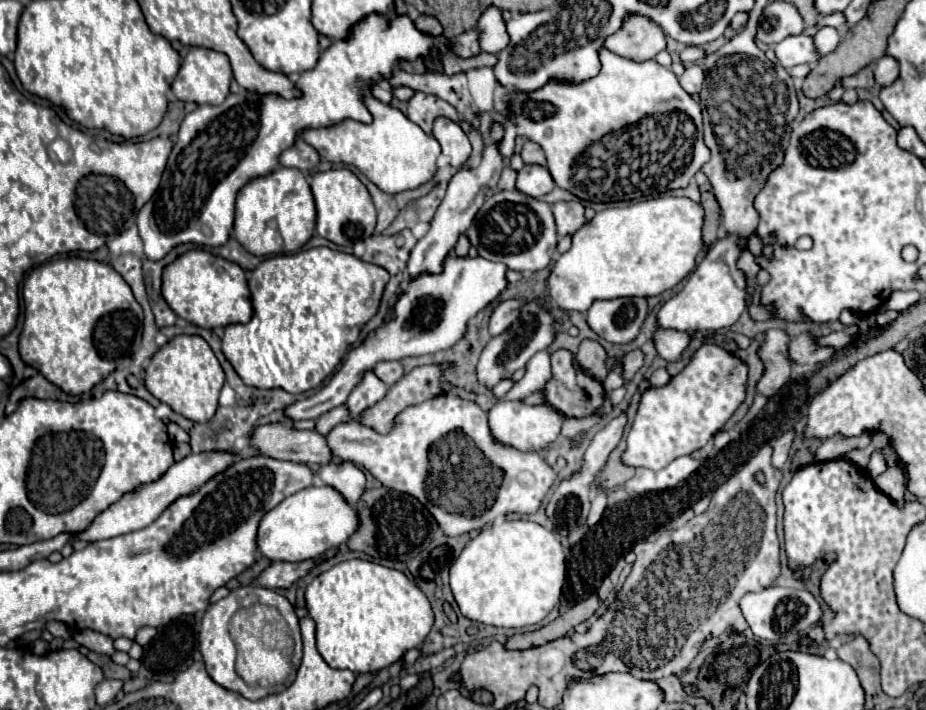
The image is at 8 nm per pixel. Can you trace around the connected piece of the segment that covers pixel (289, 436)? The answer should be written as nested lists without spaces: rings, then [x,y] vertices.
[[[280,421],[256,427],[248,439],[254,451],[274,459],[318,465],[332,461],[324,435],[320,435],[318,431],[298,431]]]

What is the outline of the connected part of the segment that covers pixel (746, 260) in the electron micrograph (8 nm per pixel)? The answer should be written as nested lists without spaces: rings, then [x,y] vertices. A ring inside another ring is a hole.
[[[742,251],[740,259],[738,259],[738,267],[746,273],[748,279],[754,279],[754,275],[760,271],[760,265],[756,265],[756,259],[752,257],[750,251]]]

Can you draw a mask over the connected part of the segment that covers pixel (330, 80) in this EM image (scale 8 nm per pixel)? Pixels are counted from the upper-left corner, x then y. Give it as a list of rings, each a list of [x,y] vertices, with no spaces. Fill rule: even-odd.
[[[388,13],[386,17],[384,17],[384,15],[368,15],[366,19],[362,19],[362,21],[354,27],[352,37],[350,37],[348,41],[334,41],[332,47],[322,53],[322,59],[318,61],[318,65],[316,65],[312,71],[306,71],[306,73],[302,73],[302,75],[298,77],[296,85],[298,85],[298,89],[302,91],[302,97],[286,101],[286,99],[276,97],[276,95],[256,95],[256,93],[250,93],[250,91],[242,91],[242,93],[236,93],[236,95],[230,93],[222,105],[216,105],[216,107],[214,107],[214,105],[200,105],[196,111],[188,113],[188,115],[184,117],[182,125],[180,125],[180,131],[178,131],[174,149],[172,149],[172,153],[170,153],[166,171],[164,171],[164,175],[162,175],[162,183],[160,183],[158,191],[154,193],[154,197],[140,209],[138,219],[136,219],[136,225],[138,225],[138,229],[140,229],[140,237],[142,237],[142,241],[144,241],[144,255],[146,255],[148,259],[154,259],[154,261],[156,261],[156,259],[162,259],[162,257],[164,257],[172,247],[176,247],[178,243],[198,243],[198,245],[210,245],[210,247],[224,245],[224,243],[228,241],[228,231],[232,229],[232,223],[234,223],[234,201],[236,201],[238,189],[240,189],[246,181],[250,181],[250,179],[254,179],[254,177],[260,177],[260,175],[268,175],[274,167],[278,167],[278,155],[280,155],[286,147],[290,147],[290,145],[294,143],[296,135],[298,135],[302,129],[306,129],[306,127],[326,127],[326,125],[334,125],[334,123],[344,121],[344,119],[356,119],[356,121],[362,121],[362,123],[370,123],[370,121],[372,121],[372,115],[368,113],[368,109],[366,109],[364,103],[362,103],[362,93],[364,93],[364,91],[362,91],[362,85],[374,83],[374,81],[378,81],[378,79],[388,79],[388,77],[392,75],[392,69],[394,69],[398,57],[402,57],[402,59],[416,59],[416,57],[426,57],[426,55],[430,55],[430,53],[444,55],[446,51],[448,51],[448,39],[446,39],[446,37],[428,37],[428,35],[422,35],[422,33],[414,27],[414,23],[410,21],[410,17],[398,17],[396,13]],[[204,227],[210,229],[208,235],[206,235]]]

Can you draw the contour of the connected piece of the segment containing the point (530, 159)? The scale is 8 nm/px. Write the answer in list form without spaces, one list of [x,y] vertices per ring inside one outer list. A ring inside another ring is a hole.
[[[524,141],[524,147],[522,147],[522,161],[526,165],[546,165],[546,155],[542,151],[540,145],[536,145],[534,141]]]

